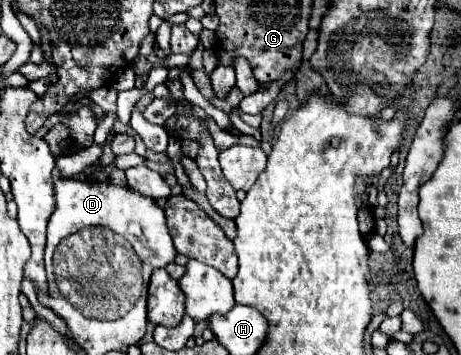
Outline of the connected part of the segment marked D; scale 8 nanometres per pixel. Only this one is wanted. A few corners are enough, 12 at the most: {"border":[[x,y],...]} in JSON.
{"border":[[58,179],[48,237],[122,235],[144,281],[174,261],[164,211],[110,183]]}

